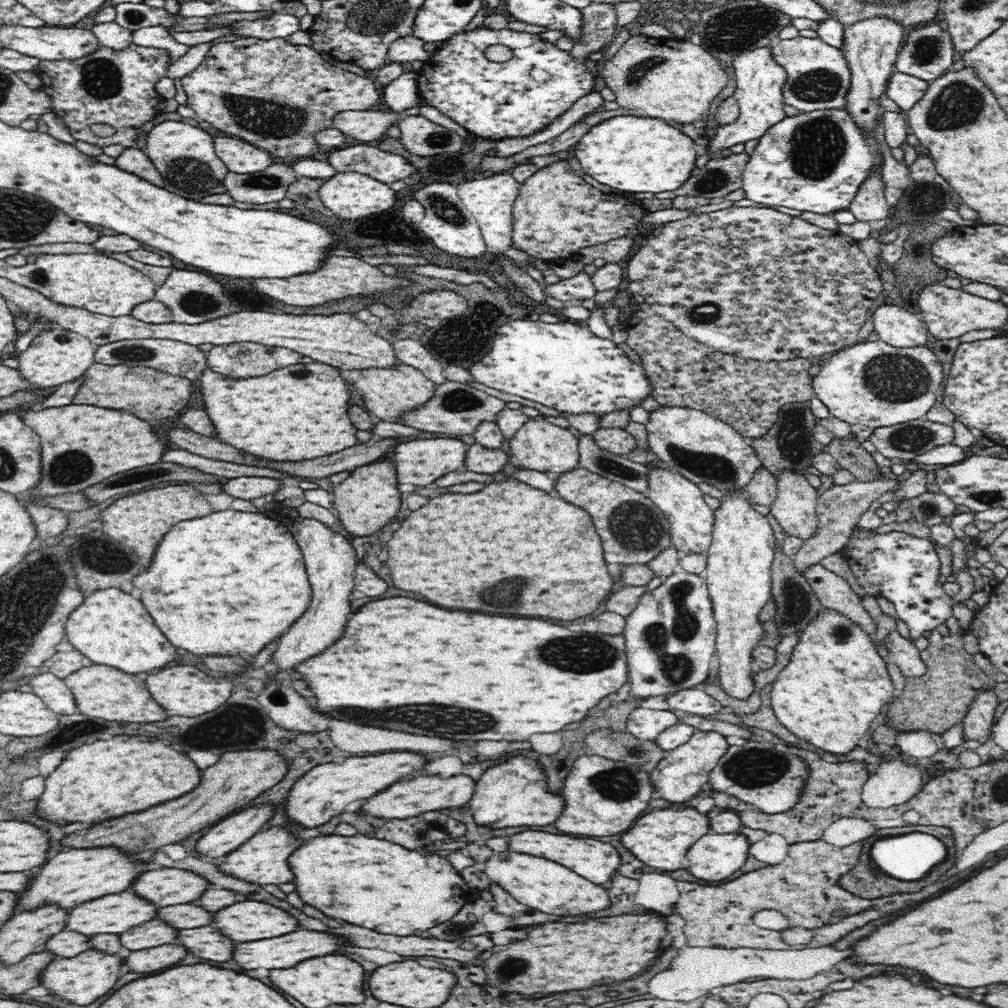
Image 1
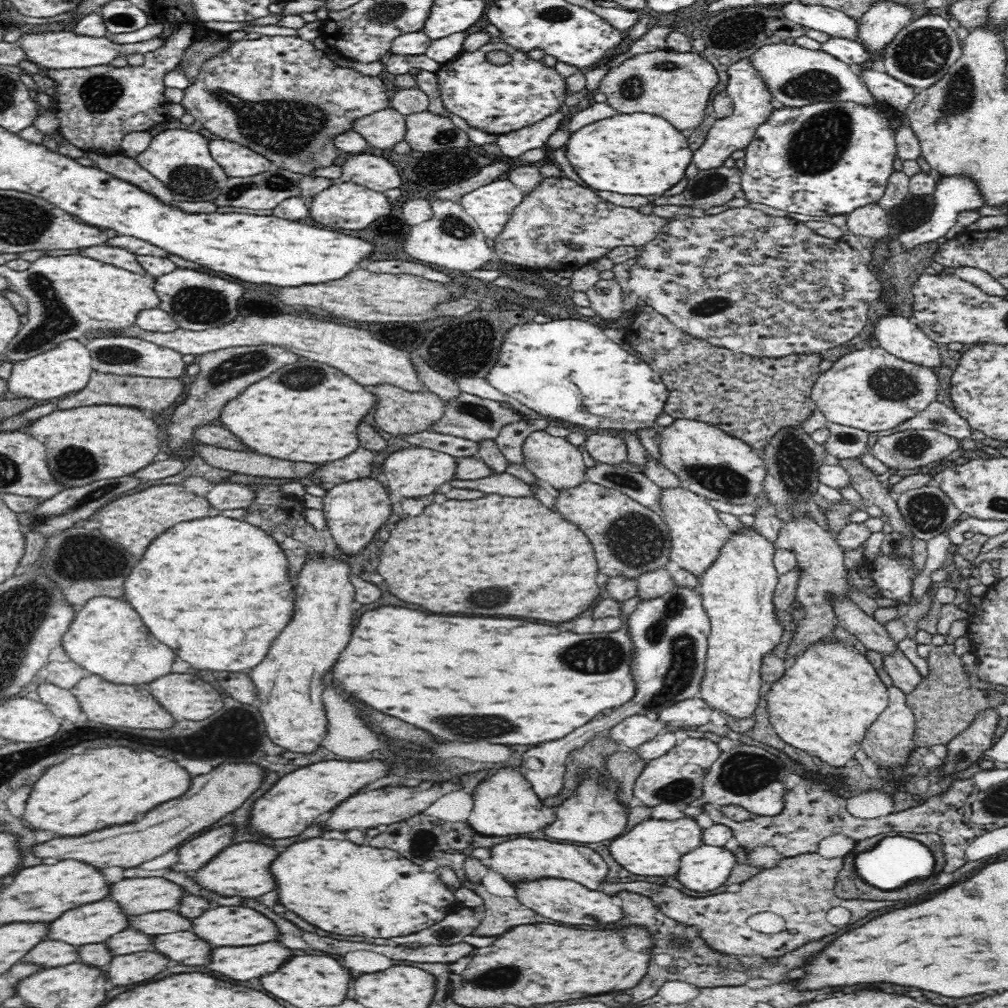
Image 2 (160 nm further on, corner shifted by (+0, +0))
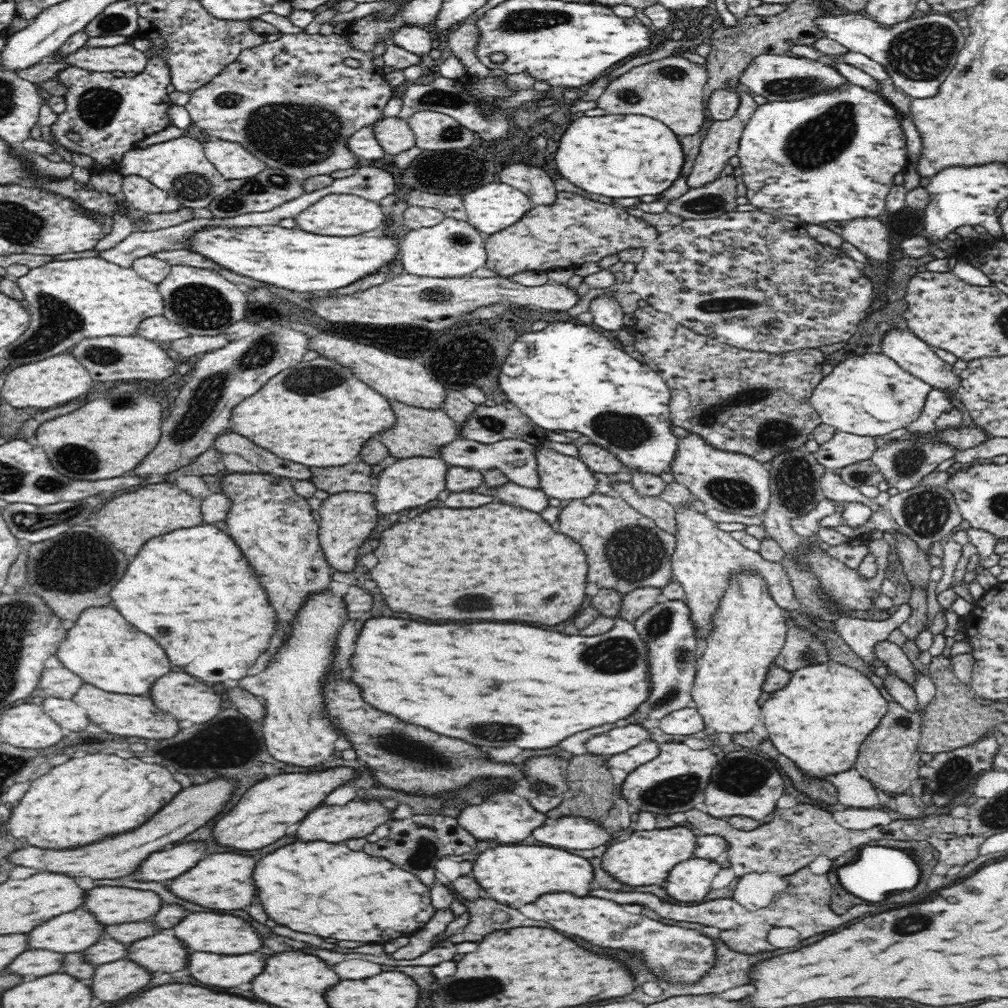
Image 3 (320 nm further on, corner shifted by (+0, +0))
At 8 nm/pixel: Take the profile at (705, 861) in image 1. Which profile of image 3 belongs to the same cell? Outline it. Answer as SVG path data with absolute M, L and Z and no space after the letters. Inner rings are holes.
M693 856L672 867L664 887L676 902L700 903L712 889L712 880L721 868L714 860Z

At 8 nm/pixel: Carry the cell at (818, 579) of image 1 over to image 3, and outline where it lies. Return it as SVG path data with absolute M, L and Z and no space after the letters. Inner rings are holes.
M888 640L878 642L874 646L874 655L878 660L882 660L885 666L900 680L907 682L908 686L914 686L914 682L916 682L915 668L898 645Z

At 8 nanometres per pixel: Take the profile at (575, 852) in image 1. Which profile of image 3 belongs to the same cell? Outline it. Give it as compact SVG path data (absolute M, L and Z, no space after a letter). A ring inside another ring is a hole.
M498 845L481 852L470 873L480 888L490 893L500 904L519 909L536 902L538 896L552 892L569 892L574 896L587 896L591 890L593 866L589 860L563 848L546 845Z

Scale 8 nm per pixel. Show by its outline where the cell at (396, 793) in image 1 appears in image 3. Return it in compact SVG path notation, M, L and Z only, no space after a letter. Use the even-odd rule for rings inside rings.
M368 800L348 802L344 806L316 808L316 810L312 810L312 814L308 814L308 818L304 818L298 824L296 838L302 840L302 842L310 842L310 840L342 842L342 840L352 840L352 838L364 838L377 826L390 821L392 811L392 809L384 808L381 802L368 802Z

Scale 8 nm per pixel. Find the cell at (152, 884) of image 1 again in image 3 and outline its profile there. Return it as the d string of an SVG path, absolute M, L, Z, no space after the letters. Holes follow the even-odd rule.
M96 886L84 898L84 908L104 926L150 919L163 904L151 890L127 886Z

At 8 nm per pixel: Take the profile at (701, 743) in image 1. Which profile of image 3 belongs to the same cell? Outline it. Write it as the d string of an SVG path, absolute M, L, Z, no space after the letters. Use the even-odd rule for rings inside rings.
M683 742L660 743L656 758L628 773L621 784L621 794L632 809L638 812L670 815L694 808L702 810L706 786L717 762L716 755L709 748L693 750Z

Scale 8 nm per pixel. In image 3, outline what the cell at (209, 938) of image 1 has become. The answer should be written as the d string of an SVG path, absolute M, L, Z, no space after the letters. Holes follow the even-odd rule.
M166 931L129 943L126 957L148 972L166 974L186 968L188 962L184 943Z

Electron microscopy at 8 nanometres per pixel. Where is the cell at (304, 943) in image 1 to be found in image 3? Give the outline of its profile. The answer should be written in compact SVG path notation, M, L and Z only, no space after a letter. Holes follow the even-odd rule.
M190 954L188 976L198 984L216 988L234 988L250 982L260 970L264 970L264 956L256 958L252 954L242 956L220 956L220 954Z

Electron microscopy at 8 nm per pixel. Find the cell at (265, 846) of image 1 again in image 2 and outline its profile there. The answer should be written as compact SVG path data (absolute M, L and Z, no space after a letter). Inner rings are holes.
M244 842L224 848L218 856L214 856L204 868L200 868L193 876L202 888L207 888L220 896L240 896L240 898L258 898L276 888L276 882L270 874L270 862L276 858L276 850L258 842Z

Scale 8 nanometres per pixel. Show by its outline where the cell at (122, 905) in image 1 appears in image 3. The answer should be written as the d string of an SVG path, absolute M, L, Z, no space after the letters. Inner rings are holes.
M87 910L66 912L36 926L28 936L28 950L36 948L62 954L83 952L104 937L104 929Z

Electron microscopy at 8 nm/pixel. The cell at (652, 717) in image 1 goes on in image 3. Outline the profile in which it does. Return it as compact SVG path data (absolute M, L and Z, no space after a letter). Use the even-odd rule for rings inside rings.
M628 724L624 728L614 728L608 734L600 734L586 742L585 752L606 756L617 755L650 740L650 733L639 724Z

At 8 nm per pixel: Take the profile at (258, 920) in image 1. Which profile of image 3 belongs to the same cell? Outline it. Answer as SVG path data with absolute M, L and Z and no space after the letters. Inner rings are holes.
M205 910L204 912L188 913L176 926L169 931L180 939L188 952L212 952L212 954L248 954L260 948L260 938L254 928L238 916L218 914Z

